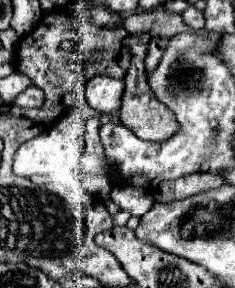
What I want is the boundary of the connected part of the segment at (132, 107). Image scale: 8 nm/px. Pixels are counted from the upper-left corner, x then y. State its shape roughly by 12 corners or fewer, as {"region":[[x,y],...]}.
{"region":[[127,36],[121,122],[143,140],[167,140],[179,128],[147,88],[143,58],[151,36]]}

